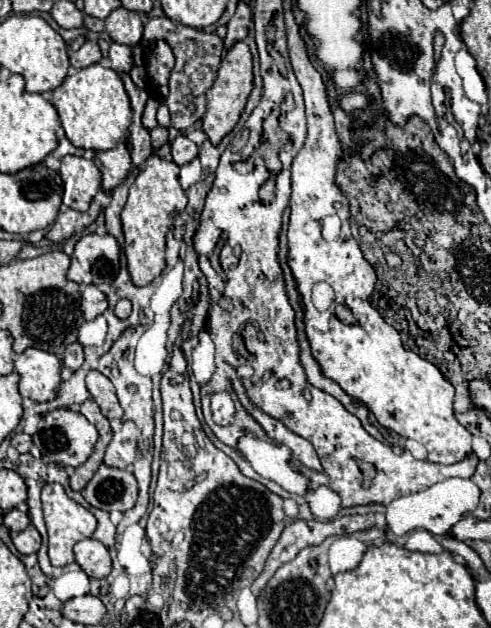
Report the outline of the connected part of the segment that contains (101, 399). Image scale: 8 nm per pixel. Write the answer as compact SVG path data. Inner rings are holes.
M98 370L88 372L88 376L86 376L86 386L88 386L92 398L96 400L96 404L100 406L102 414L104 414L108 420L122 418L122 406L120 406L120 402L118 402L118 398L116 398L114 384L112 384L104 374L100 374Z

